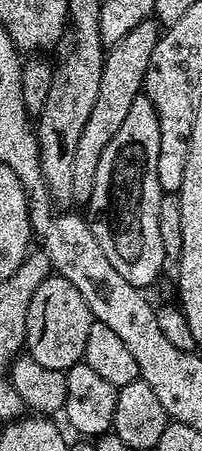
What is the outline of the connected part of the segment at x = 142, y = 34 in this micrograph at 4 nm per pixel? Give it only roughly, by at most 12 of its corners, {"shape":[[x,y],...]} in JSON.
{"shape":[[146,18],[108,45],[71,165],[88,205],[99,158],[142,95],[159,35]]}

